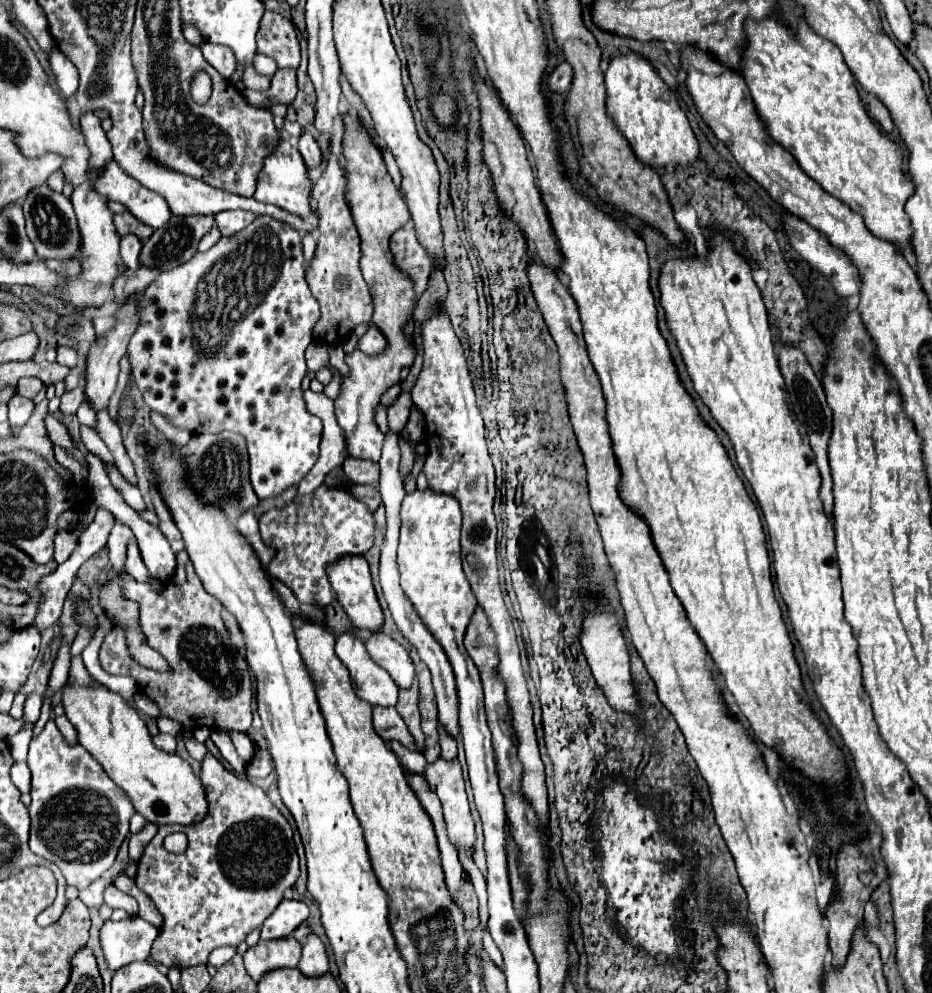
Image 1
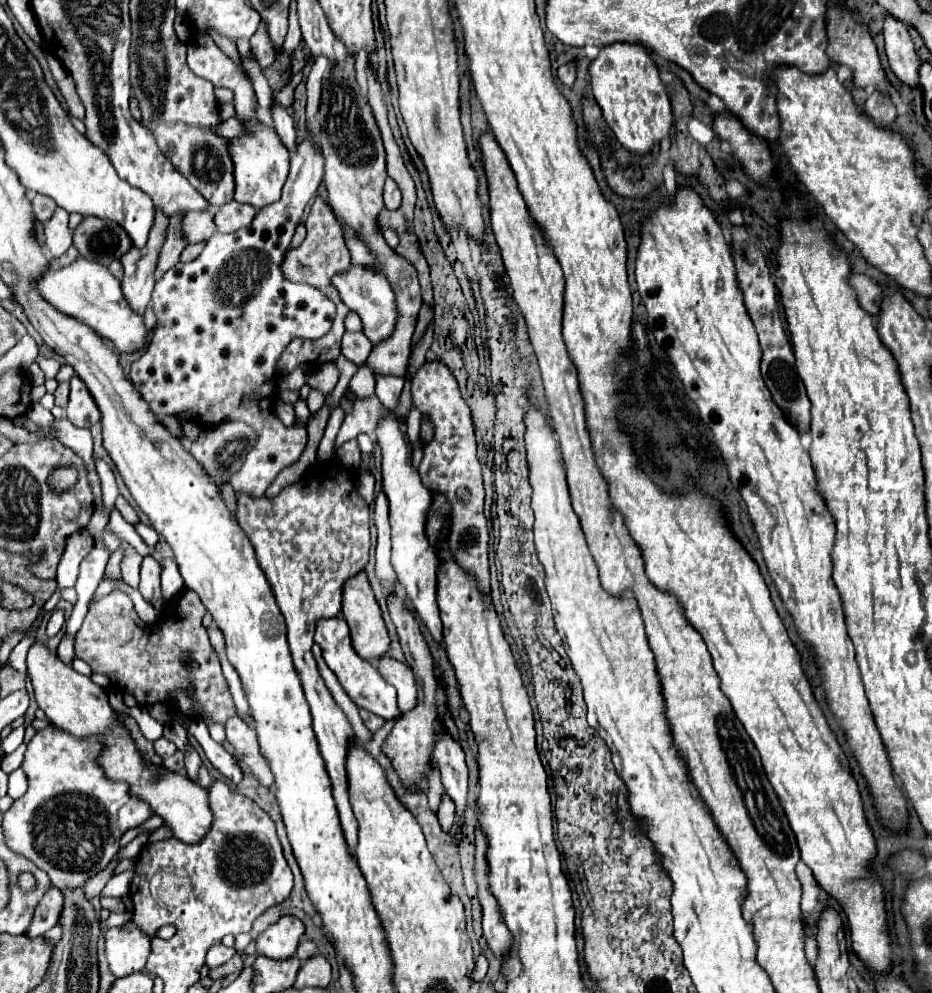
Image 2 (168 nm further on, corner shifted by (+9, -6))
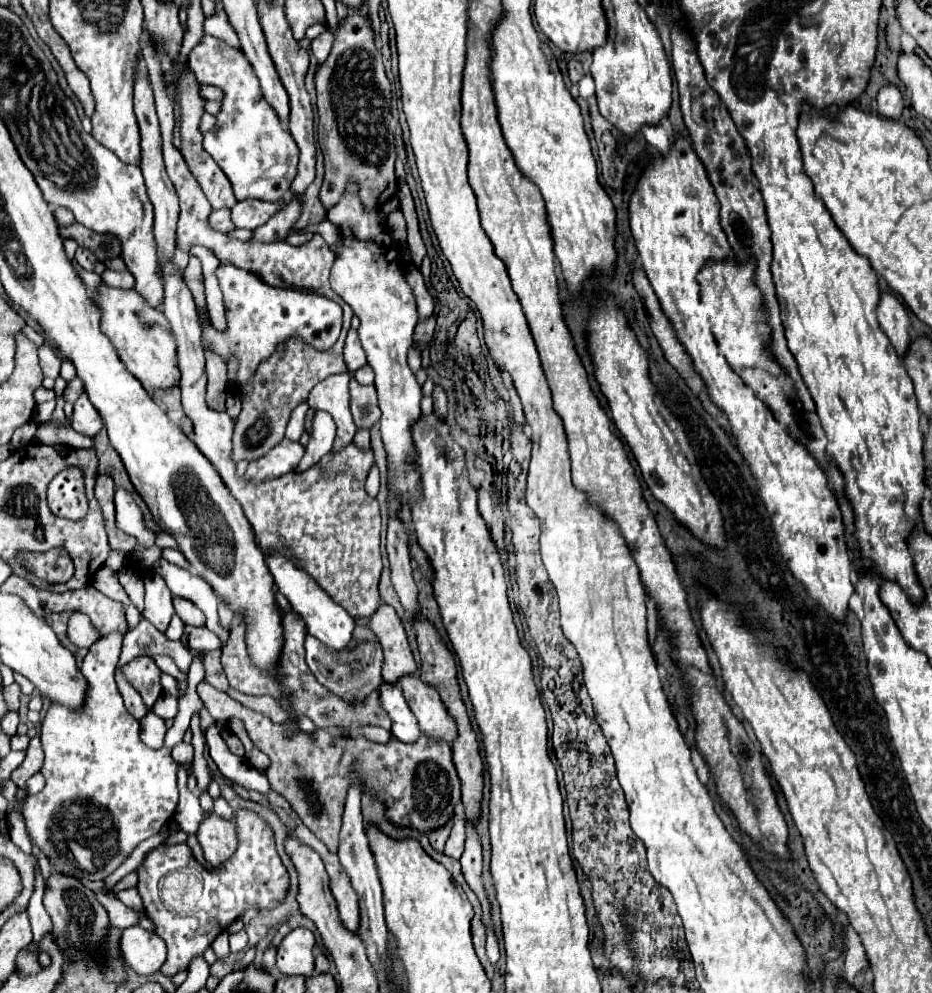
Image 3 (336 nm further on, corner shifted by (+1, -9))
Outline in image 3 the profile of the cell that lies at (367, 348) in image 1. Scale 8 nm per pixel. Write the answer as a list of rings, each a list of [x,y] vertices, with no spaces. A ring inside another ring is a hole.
[[[349,329],[349,333],[347,333],[345,347],[343,347],[343,359],[345,359],[345,365],[347,365],[349,373],[355,373],[363,365],[367,365],[365,353],[363,353],[363,347],[359,343],[359,335],[357,335],[355,329]]]

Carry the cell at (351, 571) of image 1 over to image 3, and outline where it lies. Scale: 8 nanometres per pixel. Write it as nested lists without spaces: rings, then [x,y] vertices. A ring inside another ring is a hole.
[[[381,603],[375,617],[369,617],[369,627],[375,631],[379,643],[383,645],[385,665],[383,665],[383,683],[397,683],[405,675],[415,675],[417,665],[407,643],[405,629],[395,609]]]

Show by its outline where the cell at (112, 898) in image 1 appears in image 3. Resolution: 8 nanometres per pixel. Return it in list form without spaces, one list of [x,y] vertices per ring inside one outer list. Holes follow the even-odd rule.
[[[133,887],[133,889],[125,889],[125,891],[119,891],[117,893],[117,899],[123,901],[127,907],[131,909],[143,909],[143,903],[141,903],[141,897],[139,897],[139,891]]]

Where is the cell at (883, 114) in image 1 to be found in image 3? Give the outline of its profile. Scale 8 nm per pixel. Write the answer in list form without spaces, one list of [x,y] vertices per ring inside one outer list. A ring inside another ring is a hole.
[[[895,85],[881,87],[881,91],[877,95],[877,111],[879,111],[879,115],[883,115],[887,119],[899,119],[903,107],[905,105],[903,105],[901,91]]]

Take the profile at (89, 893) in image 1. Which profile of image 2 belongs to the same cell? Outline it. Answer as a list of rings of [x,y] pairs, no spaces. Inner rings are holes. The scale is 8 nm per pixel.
[[[133,868],[127,870],[127,872],[121,872],[121,874],[115,874],[107,886],[103,888],[101,896],[121,896],[121,894],[127,894],[129,892],[129,882],[133,878]]]

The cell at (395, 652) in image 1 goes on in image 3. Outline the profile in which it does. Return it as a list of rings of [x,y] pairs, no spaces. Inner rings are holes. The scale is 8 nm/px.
[[[409,675],[399,679],[399,687],[419,721],[421,733],[433,741],[445,741],[451,745],[457,737],[457,727],[447,707],[439,699],[439,693],[431,685],[425,685],[419,677]]]

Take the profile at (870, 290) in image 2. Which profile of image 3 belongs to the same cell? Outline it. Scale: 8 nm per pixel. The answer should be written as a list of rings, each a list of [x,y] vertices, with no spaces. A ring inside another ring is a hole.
[[[883,293],[877,307],[877,319],[897,355],[903,359],[911,343],[911,319],[907,315],[907,309],[895,295]]]

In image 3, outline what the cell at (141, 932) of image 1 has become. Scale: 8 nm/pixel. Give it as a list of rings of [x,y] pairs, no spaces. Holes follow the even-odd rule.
[[[127,927],[121,933],[121,951],[127,965],[139,975],[151,975],[161,969],[167,957],[165,941],[143,927]]]

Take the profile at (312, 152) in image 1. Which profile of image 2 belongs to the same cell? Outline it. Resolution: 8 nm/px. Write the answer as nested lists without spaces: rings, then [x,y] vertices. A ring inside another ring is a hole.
[[[277,104],[273,106],[273,126],[275,132],[279,134],[281,142],[289,152],[297,150],[297,130],[295,130],[295,120],[289,116],[287,110],[279,108]]]

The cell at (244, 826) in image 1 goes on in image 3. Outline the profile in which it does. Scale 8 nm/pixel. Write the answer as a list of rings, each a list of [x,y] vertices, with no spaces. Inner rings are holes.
[[[237,811],[233,823],[239,835],[239,849],[221,869],[213,869],[211,873],[203,869],[187,843],[159,845],[145,855],[145,863],[137,869],[137,889],[143,897],[145,913],[155,923],[157,935],[167,943],[169,953],[165,965],[161,967],[161,973],[165,975],[187,971],[189,961],[197,955],[203,955],[213,939],[249,907],[273,909],[287,895],[289,875],[275,851],[273,833],[267,823],[251,811]],[[185,875],[191,875],[191,881],[177,879]]]

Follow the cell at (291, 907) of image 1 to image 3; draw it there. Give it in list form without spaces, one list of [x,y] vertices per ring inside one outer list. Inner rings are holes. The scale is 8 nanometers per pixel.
[[[293,929],[277,947],[277,969],[283,975],[311,977],[315,971],[313,947],[315,937],[309,929]]]

